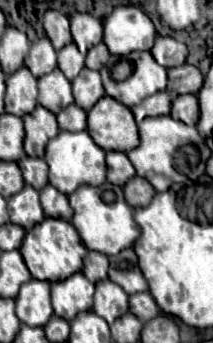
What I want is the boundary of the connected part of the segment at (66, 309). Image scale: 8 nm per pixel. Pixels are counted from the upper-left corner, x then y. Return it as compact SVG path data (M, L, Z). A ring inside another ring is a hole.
M76 272L74 276L54 282L52 284L52 306L56 316L64 320L74 320L78 312L92 310L92 296L94 296L94 284L82 276L82 272Z

